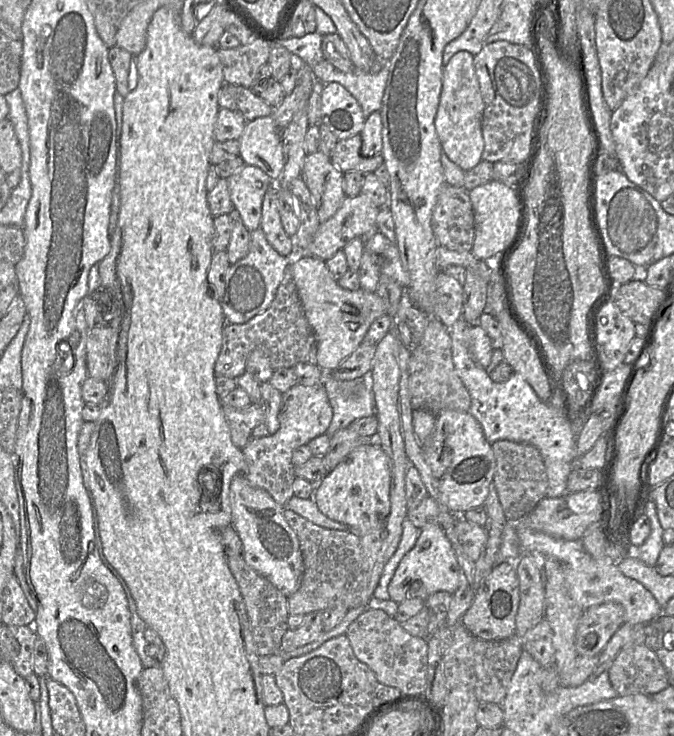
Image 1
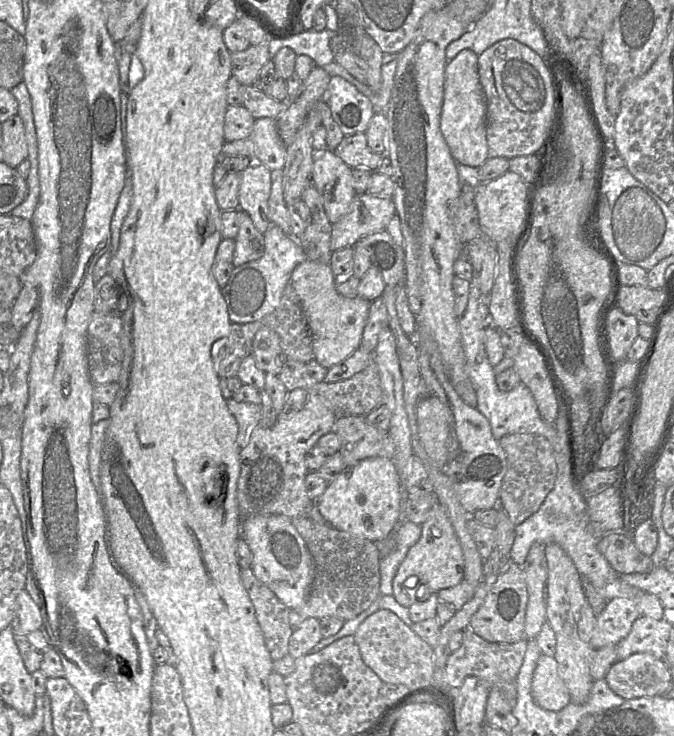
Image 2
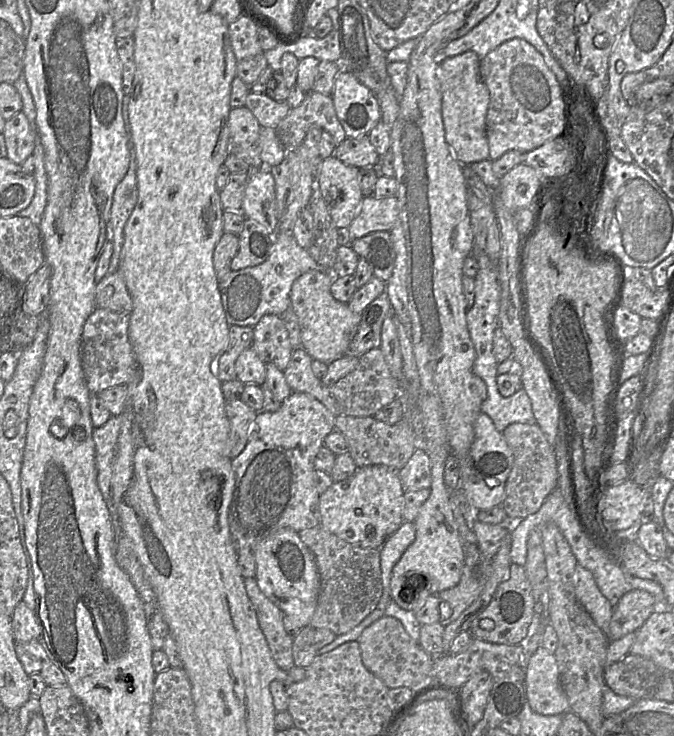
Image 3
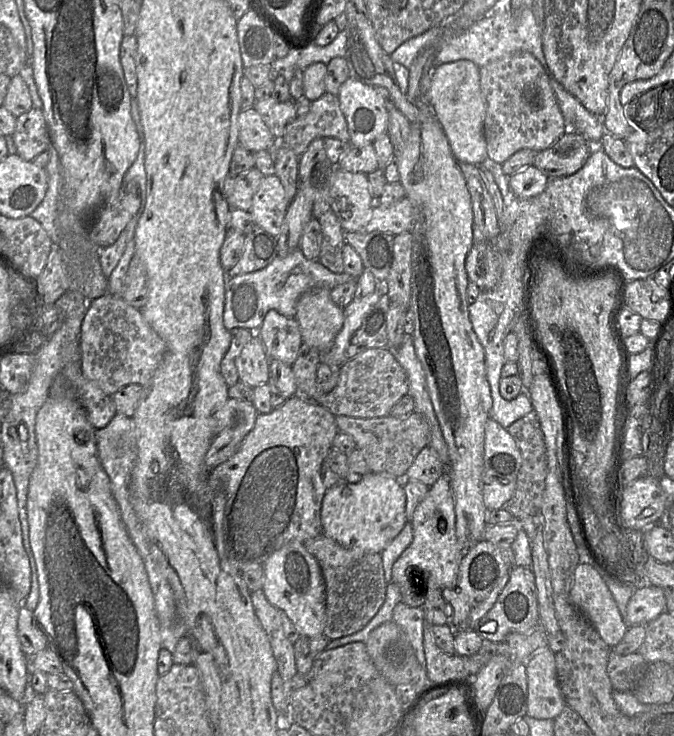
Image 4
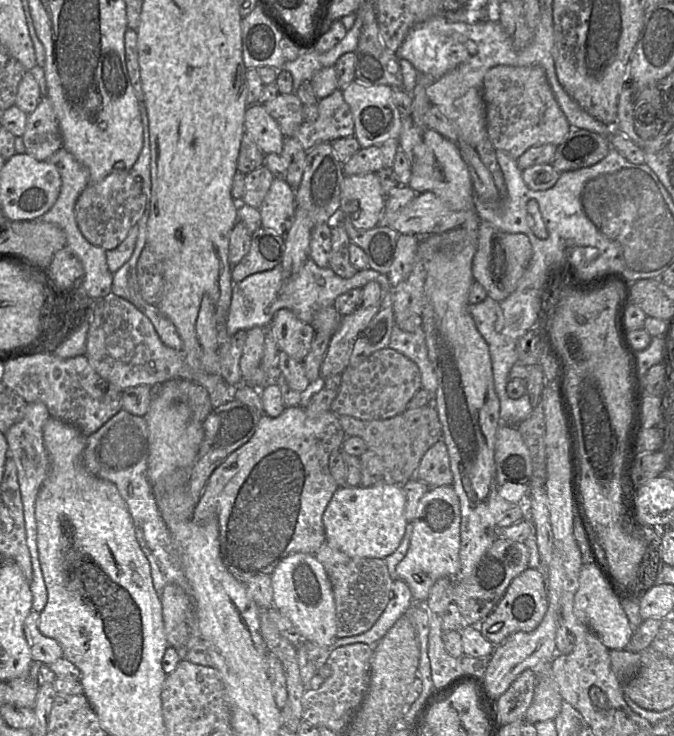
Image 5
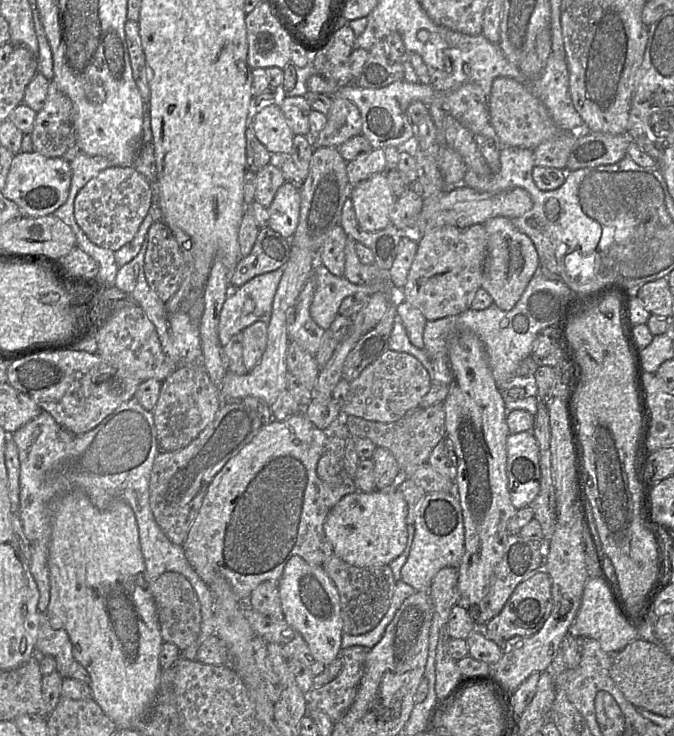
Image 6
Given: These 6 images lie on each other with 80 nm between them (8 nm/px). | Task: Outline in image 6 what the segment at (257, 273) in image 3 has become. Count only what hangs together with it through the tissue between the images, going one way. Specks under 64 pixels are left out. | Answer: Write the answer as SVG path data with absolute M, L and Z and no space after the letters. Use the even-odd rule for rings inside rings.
M320 262L314 263L311 279L315 282L315 290L310 305L310 316L322 329L327 329L338 316L339 306L347 296L362 293L372 295L375 292L389 293L391 282L373 285L358 285L344 277L332 274ZM281 267L275 271L255 276L242 286L231 289L221 309L218 322L218 337L221 346L225 346L234 335L243 332L254 323L269 322L274 296L283 271L284 267Z

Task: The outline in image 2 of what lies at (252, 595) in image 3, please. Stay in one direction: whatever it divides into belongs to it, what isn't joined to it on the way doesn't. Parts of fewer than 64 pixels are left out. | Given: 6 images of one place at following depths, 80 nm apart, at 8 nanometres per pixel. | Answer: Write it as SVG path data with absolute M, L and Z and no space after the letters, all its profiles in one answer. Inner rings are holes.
M241 568L240 577L254 606L256 619L271 659L279 660L288 655L288 644L292 634L288 615L291 610L256 578L251 568Z

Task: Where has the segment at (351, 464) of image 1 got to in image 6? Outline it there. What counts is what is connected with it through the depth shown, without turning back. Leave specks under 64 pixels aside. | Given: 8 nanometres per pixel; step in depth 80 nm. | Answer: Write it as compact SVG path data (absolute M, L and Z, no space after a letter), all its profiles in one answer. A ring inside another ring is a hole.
M398 486L370 493L356 491L345 495L329 511L324 533L334 555L357 567L389 565L400 556L407 543L407 504Z

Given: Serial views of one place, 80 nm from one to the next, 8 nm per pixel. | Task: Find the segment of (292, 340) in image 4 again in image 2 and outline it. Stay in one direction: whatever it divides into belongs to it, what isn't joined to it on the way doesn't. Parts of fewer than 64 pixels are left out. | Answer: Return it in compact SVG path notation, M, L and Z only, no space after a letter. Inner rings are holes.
M261 327L256 332L250 355L254 358L256 367L266 374L278 376L287 362L279 336L268 327Z

